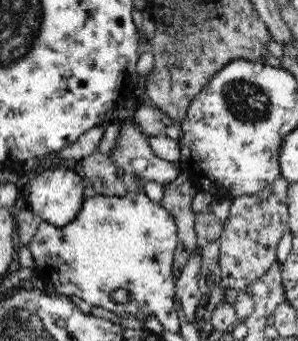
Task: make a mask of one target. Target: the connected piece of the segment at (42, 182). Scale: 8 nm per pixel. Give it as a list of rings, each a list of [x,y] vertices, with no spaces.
[[[49,168],[46,171],[39,171],[37,176],[29,183],[29,209],[33,211],[42,222],[48,222],[61,228],[69,224],[79,214],[83,204],[85,193],[85,183],[81,175],[75,170]]]

